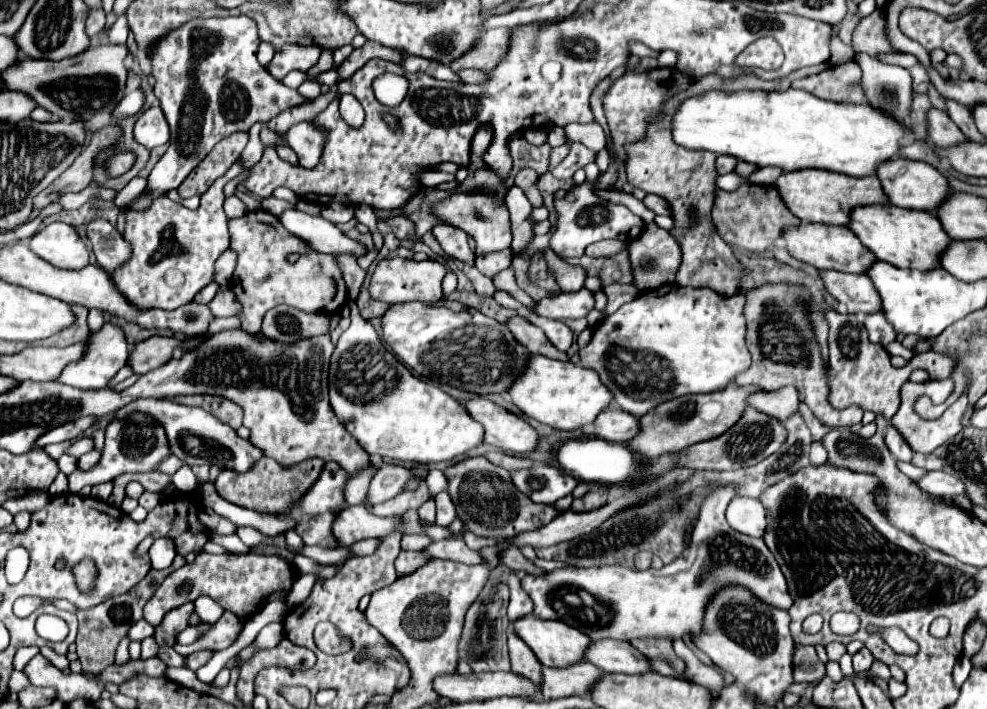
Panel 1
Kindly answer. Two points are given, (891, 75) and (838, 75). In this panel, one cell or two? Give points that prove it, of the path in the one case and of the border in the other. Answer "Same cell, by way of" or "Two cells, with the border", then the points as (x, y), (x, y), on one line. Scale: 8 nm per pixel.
Two cells, with the border (855, 61), (861, 67), (862, 70), (862, 80), (860, 85), (862, 85), (862, 89), (864, 89), (865, 91), (866, 101)

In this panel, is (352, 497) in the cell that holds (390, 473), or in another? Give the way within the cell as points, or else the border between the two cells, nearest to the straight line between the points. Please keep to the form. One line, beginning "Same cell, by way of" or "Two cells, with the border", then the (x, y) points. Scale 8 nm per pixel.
Two cells, with the border (372, 465), (374, 469), (376, 469), (376, 472), (373, 476), (373, 479), (371, 480), (366, 501), (373, 505)

